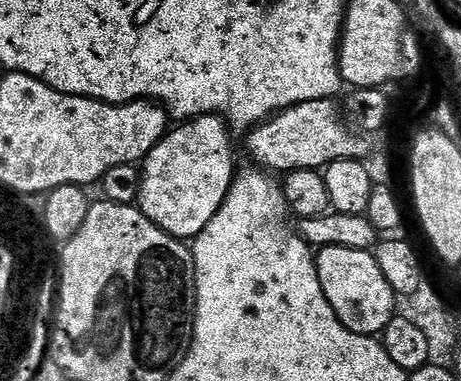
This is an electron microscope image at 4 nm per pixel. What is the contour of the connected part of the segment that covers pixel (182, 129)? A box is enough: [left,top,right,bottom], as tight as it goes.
[136,113,236,239]

